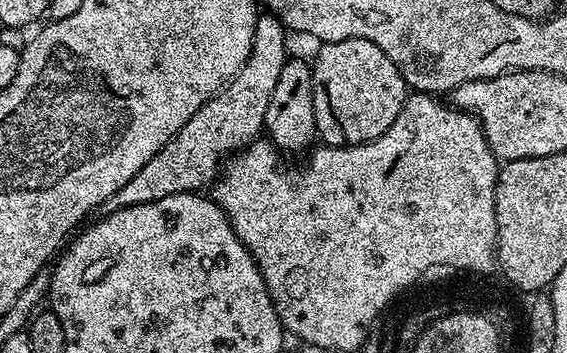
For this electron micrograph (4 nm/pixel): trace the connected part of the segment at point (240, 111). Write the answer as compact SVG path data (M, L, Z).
M269 17L258 19L252 36L252 52L248 60L244 60L244 68L236 72L234 79L219 94L209 98L196 116L192 116L192 120L188 120L188 124L184 124L184 128L180 128L180 132L176 132L176 136L172 136L172 140L168 140L168 144L164 144L164 148L160 148L160 152L156 152L156 156L152 156L152 160L148 160L148 164L144 164L124 188L120 188L120 192L112 192L112 196L104 200L100 207L103 215L116 212L122 206L164 200L164 196L205 191L215 181L220 159L249 146L263 133L268 100L272 100L276 80L280 80L280 71L288 57L287 27L277 17Z

